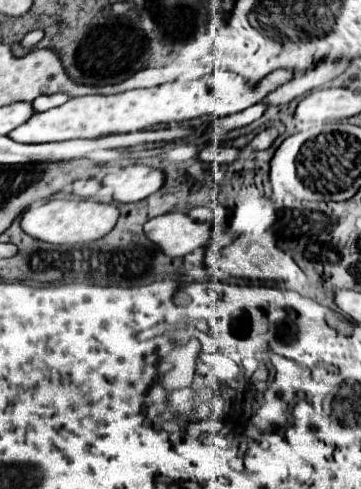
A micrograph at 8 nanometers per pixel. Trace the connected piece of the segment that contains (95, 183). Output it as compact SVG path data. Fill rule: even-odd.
M89 178L89 180L77 180L71 184L71 194L77 198L91 198L97 194L101 182L97 178Z

